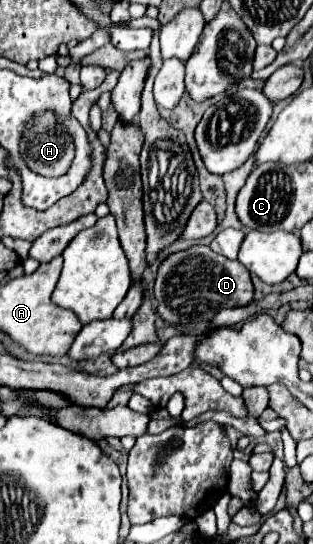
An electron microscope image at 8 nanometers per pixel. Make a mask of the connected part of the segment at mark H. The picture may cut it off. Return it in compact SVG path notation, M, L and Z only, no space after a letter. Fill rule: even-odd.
M42 113L20 141L20 157L34 173L58 177L74 159L74 141L54 113Z

